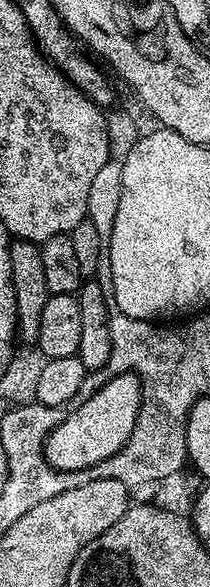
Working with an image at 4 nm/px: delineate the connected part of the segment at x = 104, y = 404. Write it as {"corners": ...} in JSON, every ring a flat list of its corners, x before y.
{"corners":[[124,371,115,376,87,401,74,406,48,435,44,443,45,460,57,471,83,471,110,459,130,439,141,401,141,379,136,374]]}

